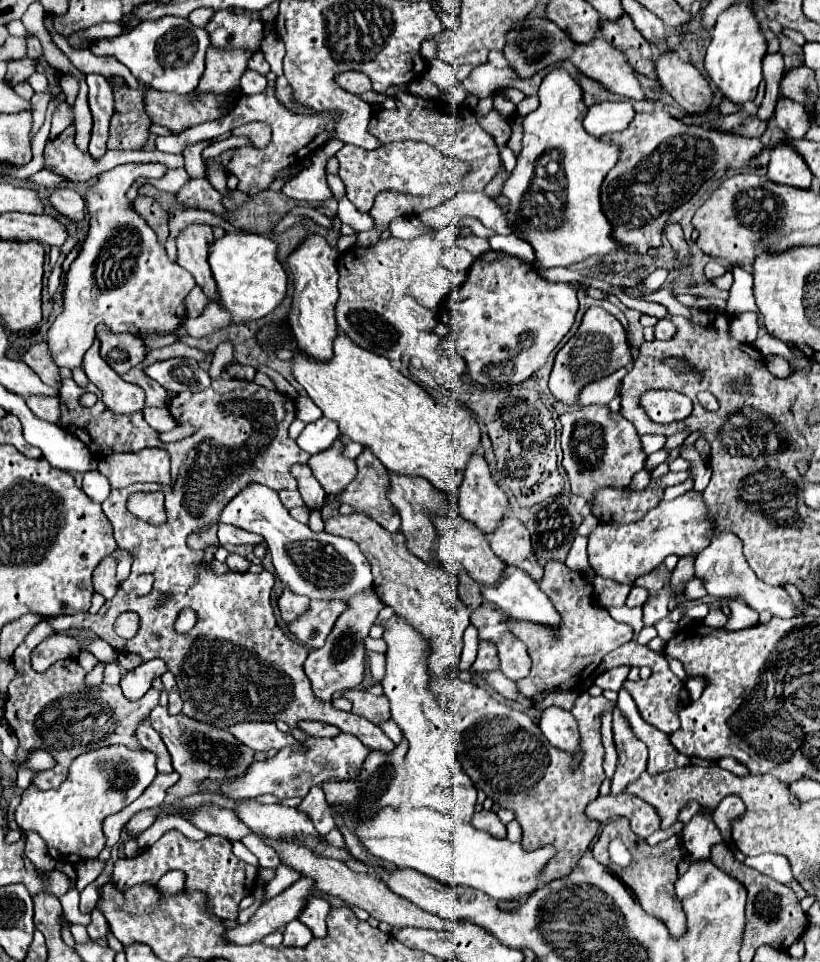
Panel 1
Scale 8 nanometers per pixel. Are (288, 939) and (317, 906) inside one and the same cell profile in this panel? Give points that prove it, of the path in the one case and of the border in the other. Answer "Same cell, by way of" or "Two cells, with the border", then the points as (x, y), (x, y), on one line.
Two cells, with the border (298, 918), (299, 921), (301, 921), (301, 923), (304, 923), (305, 925), (307, 925), (309, 929), (311, 929), (314, 938)

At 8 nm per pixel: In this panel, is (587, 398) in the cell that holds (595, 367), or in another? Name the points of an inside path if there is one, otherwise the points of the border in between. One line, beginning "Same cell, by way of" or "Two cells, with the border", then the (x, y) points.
Two cells, with the border (578, 406), (581, 391), (587, 385), (599, 379), (604, 379), (619, 369), (629, 368)

